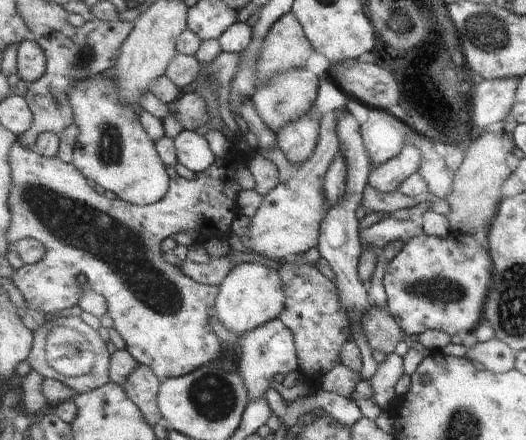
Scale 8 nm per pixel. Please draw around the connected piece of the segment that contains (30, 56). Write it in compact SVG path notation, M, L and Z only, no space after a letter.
M24 41L18 47L17 75L27 84L43 79L48 68L48 61L41 44Z

